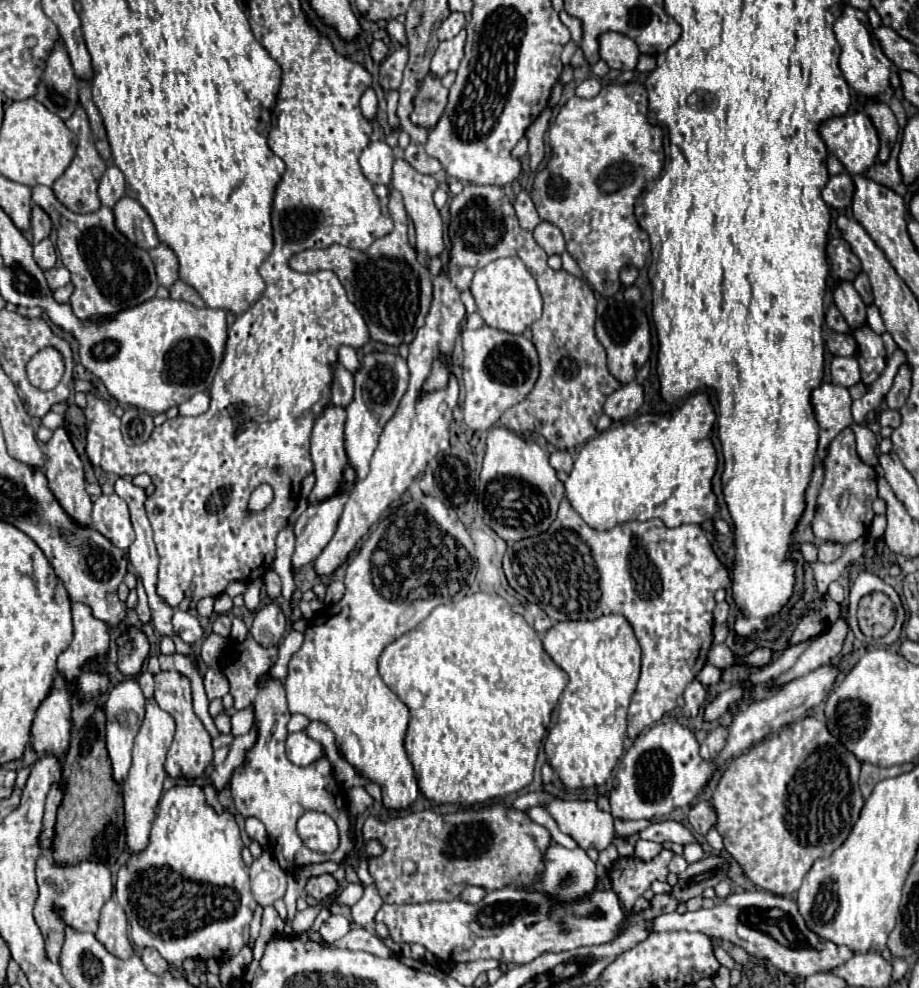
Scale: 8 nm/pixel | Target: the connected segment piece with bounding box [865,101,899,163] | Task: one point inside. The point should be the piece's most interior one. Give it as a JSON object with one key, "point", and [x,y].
{"point":[883,119]}

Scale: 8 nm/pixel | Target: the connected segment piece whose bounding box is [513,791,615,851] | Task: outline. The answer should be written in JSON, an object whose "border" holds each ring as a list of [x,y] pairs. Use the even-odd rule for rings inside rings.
{"border":[[[535,791],[535,793],[527,793],[527,795],[521,795],[515,799],[513,803],[515,809],[519,811],[527,811],[531,807],[543,807],[559,825],[559,829],[573,837],[575,843],[581,847],[581,849],[597,849],[597,851],[603,851],[613,839],[615,839],[615,829],[613,829],[613,817],[611,813],[605,813],[597,807],[595,801],[591,799],[561,799],[557,795],[551,795],[547,791]]]}

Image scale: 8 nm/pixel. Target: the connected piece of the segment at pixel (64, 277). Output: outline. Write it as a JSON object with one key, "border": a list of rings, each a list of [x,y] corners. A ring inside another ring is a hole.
{"border":[[[53,267],[53,269],[45,271],[45,277],[47,277],[47,283],[51,285],[51,289],[59,289],[71,281],[71,275],[65,267]]]}

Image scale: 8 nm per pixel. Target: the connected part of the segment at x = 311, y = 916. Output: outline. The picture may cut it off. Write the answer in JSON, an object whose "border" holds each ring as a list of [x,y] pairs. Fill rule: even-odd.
{"border":[[[315,905],[315,907],[307,907],[305,911],[299,911],[299,913],[295,915],[295,919],[293,919],[293,929],[295,929],[295,933],[309,931],[311,925],[313,925],[313,921],[315,921],[315,917],[319,915],[319,911],[321,911],[319,905]]]}

